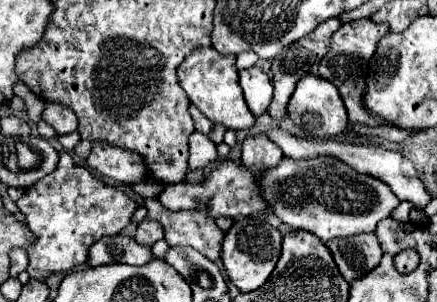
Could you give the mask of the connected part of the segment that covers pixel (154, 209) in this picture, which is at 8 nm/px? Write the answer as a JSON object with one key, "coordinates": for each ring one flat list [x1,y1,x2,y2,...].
{"coordinates":[[146,198,144,206,148,208,148,218,164,226,168,246,190,246,210,260,220,258,224,230,218,228,208,210,170,212,158,204,158,198]]}

